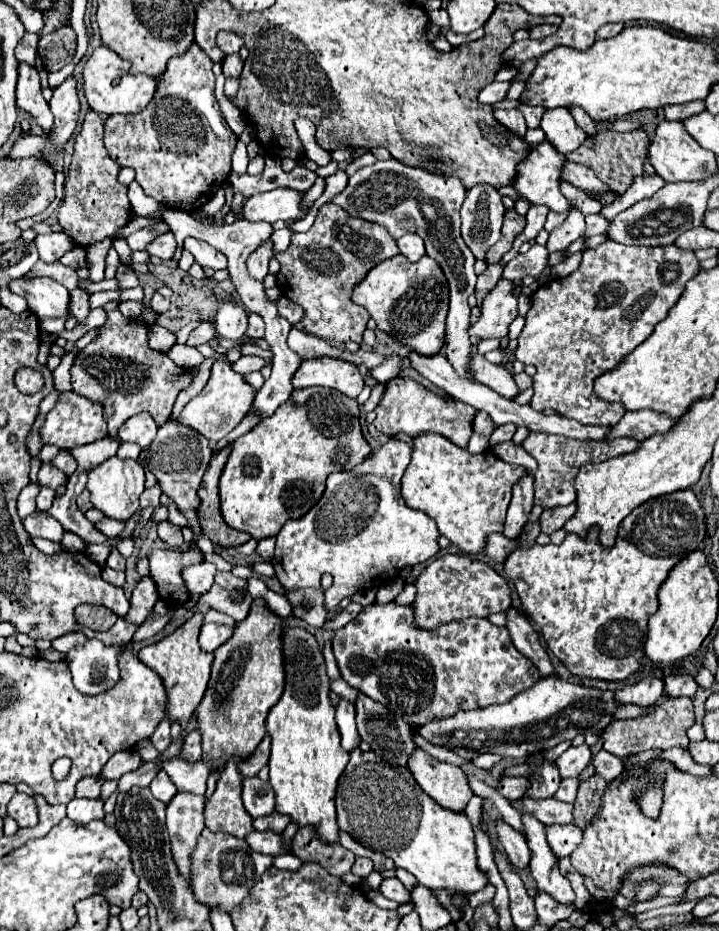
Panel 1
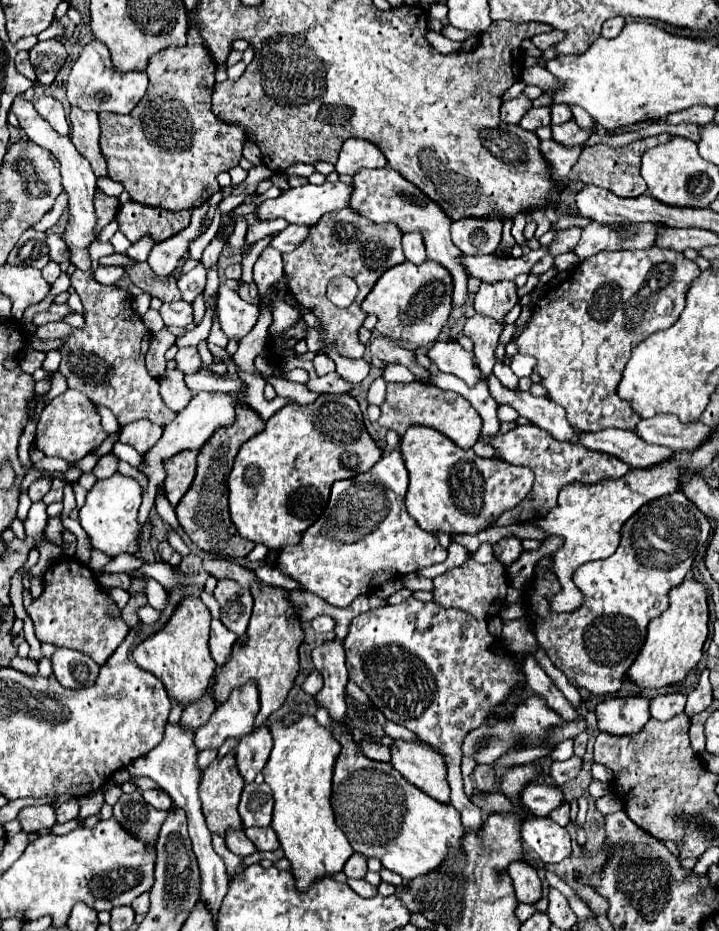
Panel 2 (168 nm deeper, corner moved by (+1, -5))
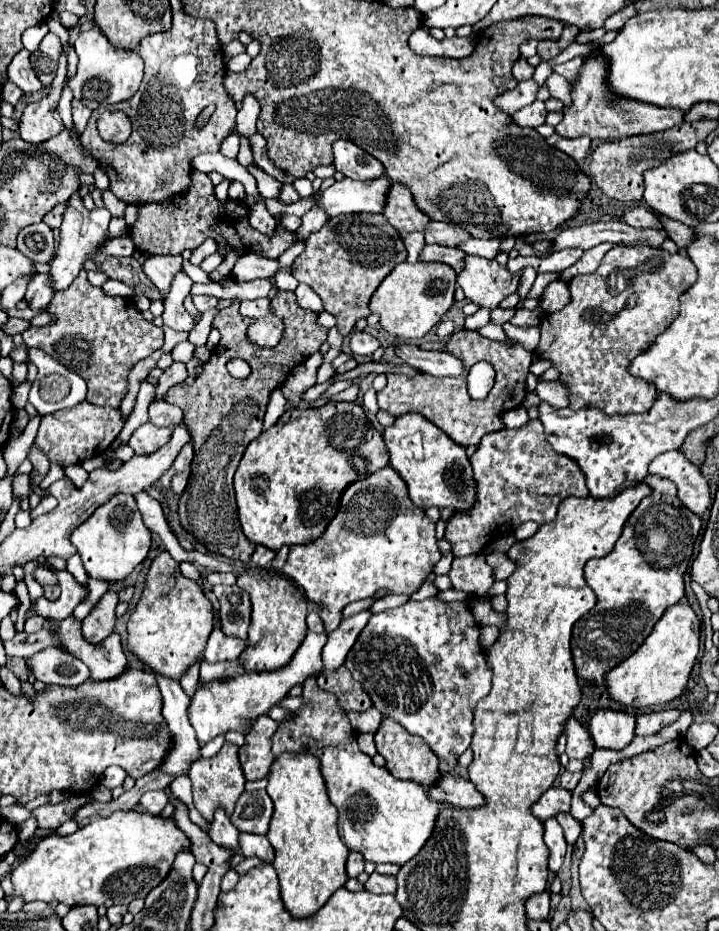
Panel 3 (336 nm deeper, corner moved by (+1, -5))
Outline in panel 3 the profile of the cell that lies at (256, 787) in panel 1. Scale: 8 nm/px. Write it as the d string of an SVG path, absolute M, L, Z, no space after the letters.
M245 791L231 815L231 823L245 833L265 835L273 815L273 803L267 791Z

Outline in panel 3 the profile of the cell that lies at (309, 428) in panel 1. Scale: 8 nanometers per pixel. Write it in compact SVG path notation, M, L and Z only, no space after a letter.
M327 403L319 409L289 407L279 421L263 431L243 453L235 473L235 493L239 507L239 521L249 541L267 549L279 551L283 545L305 545L319 539L325 527L337 515L341 491L349 483L363 479L389 465L387 449L381 433L369 423L363 407L357 403Z

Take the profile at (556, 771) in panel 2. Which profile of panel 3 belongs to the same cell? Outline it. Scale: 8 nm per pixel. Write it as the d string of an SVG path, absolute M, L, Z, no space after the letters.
M563 771L561 777L559 777L559 785L563 789L567 789L567 791L573 791L577 787L579 779L581 779L581 773L567 773L567 771Z

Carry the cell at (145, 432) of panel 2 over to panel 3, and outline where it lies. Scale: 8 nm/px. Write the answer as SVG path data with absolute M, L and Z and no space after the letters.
M145 423L131 435L129 447L133 447L137 455L149 455L159 447L163 447L169 439L171 439L169 427L157 427L153 423Z

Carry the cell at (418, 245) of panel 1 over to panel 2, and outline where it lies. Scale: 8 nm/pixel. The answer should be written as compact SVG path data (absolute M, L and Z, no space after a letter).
M405 233L403 235L403 253L405 253L407 261L411 261L413 265L421 265L427 259L421 233Z

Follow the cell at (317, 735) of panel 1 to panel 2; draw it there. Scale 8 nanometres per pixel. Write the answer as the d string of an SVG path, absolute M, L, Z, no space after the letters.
M299 715L291 725L277 719L269 729L275 745L263 767L263 775L275 799L271 827L277 831L281 849L291 861L297 887L305 891L305 887L315 879L341 871L353 855L353 849L345 839L345 833L337 827L331 809L331 779L337 755L341 753L341 743L337 743L333 733L321 727L313 715Z

